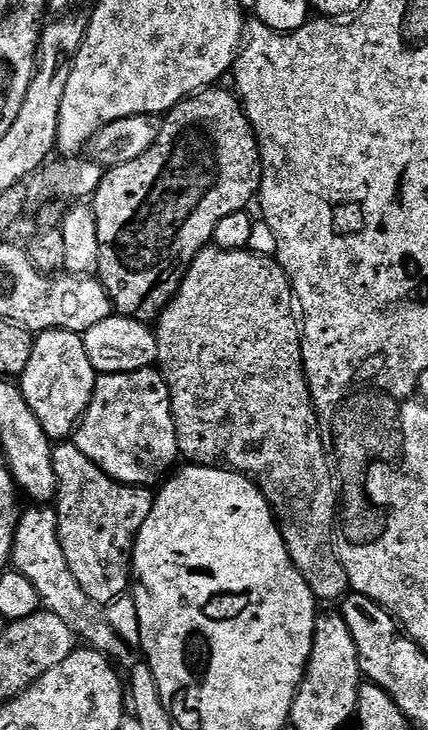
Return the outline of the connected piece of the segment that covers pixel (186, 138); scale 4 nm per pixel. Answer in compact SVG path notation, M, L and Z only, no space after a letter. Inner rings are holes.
M209 86L191 96L186 100L172 107L171 112L163 117L158 134L158 142L146 150L134 162L119 164L105 171L101 184L98 186L95 195L91 197L90 205L97 218L98 242L100 243L100 268L98 279L108 291L108 297L112 300L113 309L121 316L129 316L132 320L152 322L164 311L165 306L178 294L178 290L184 281L184 275L190 270L194 258L202 249L213 243L215 230L218 229L218 222L227 218L236 211L245 211L248 203L257 199L260 191L260 178L264 175L264 166L260 163L260 143L256 140L256 131L248 121L244 113L242 101L235 91L220 88L224 86Z

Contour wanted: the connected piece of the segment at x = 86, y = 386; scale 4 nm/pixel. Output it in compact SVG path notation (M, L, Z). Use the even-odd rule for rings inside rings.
M54 328L35 337L30 361L18 378L18 387L26 398L26 404L42 423L42 430L45 430L49 440L62 442L73 435L76 425L93 400L97 375L79 333Z

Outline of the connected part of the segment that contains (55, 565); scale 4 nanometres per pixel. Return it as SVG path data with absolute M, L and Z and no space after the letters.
M28 506L25 512L23 509L19 513L16 521L16 540L12 544L10 564L15 571L20 572L26 578L30 578L30 582L34 582L34 590L38 590L38 598L43 611L58 614L58 618L62 618L62 622L66 622L66 626L70 626L70 630L74 630L76 637L83 641L87 647L111 658L121 669L128 668L135 662L136 656L132 653L134 652L133 645L124 641L115 632L114 627L107 621L105 609L96 604L94 598L90 598L90 594L86 594L86 590L82 590L82 586L78 586L78 578L74 578L74 574L70 574L70 562L66 562L66 554L62 550L62 542L58 534L55 507Z

